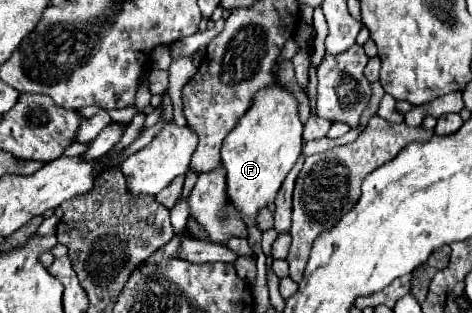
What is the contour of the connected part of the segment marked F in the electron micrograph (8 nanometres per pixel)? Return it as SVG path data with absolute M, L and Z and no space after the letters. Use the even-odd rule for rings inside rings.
M273 84L255 96L253 106L223 142L221 162L227 172L227 196L231 206L235 206L235 210L239 210L239 214L243 216L249 246L255 254L261 252L261 230L257 228L259 210L275 202L283 180L287 178L297 156L301 154L301 134L303 124L297 116L297 100L279 84Z

